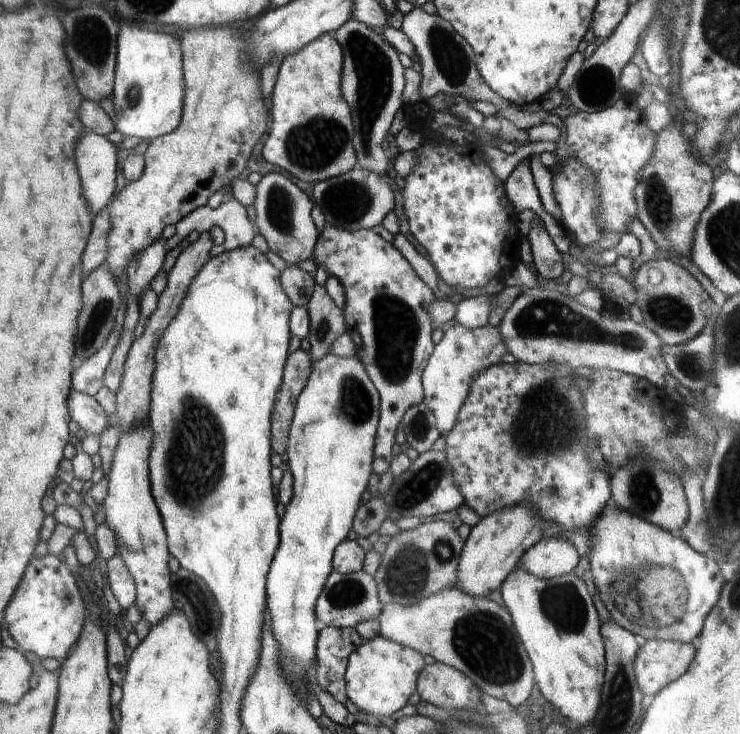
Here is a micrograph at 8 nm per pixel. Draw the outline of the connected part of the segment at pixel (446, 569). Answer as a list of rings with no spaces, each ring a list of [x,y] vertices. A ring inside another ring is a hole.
[[[442,516],[422,520],[416,528],[391,536],[373,576],[381,603],[416,604],[435,592],[456,585],[463,546],[458,531]]]

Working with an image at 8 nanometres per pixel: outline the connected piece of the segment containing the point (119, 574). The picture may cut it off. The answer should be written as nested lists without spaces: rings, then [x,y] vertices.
[[[118,553],[110,558],[107,566],[108,582],[110,582],[111,591],[122,608],[126,609],[137,597],[135,580],[130,572],[127,571],[127,566]]]

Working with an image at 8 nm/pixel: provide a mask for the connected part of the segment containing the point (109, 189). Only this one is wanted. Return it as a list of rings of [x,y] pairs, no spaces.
[[[88,133],[76,146],[76,162],[82,190],[90,208],[100,212],[113,200],[116,190],[117,148],[106,137]]]

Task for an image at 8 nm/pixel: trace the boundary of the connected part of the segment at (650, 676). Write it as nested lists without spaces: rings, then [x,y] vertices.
[[[646,639],[634,659],[635,677],[643,695],[662,690],[684,674],[694,660],[692,643],[666,639]]]

